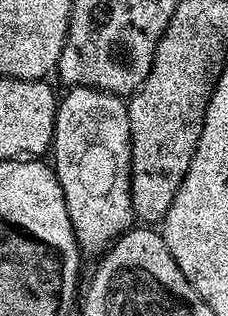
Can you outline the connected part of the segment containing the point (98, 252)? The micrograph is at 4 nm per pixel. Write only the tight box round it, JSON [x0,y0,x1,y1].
[52,93,142,292]

